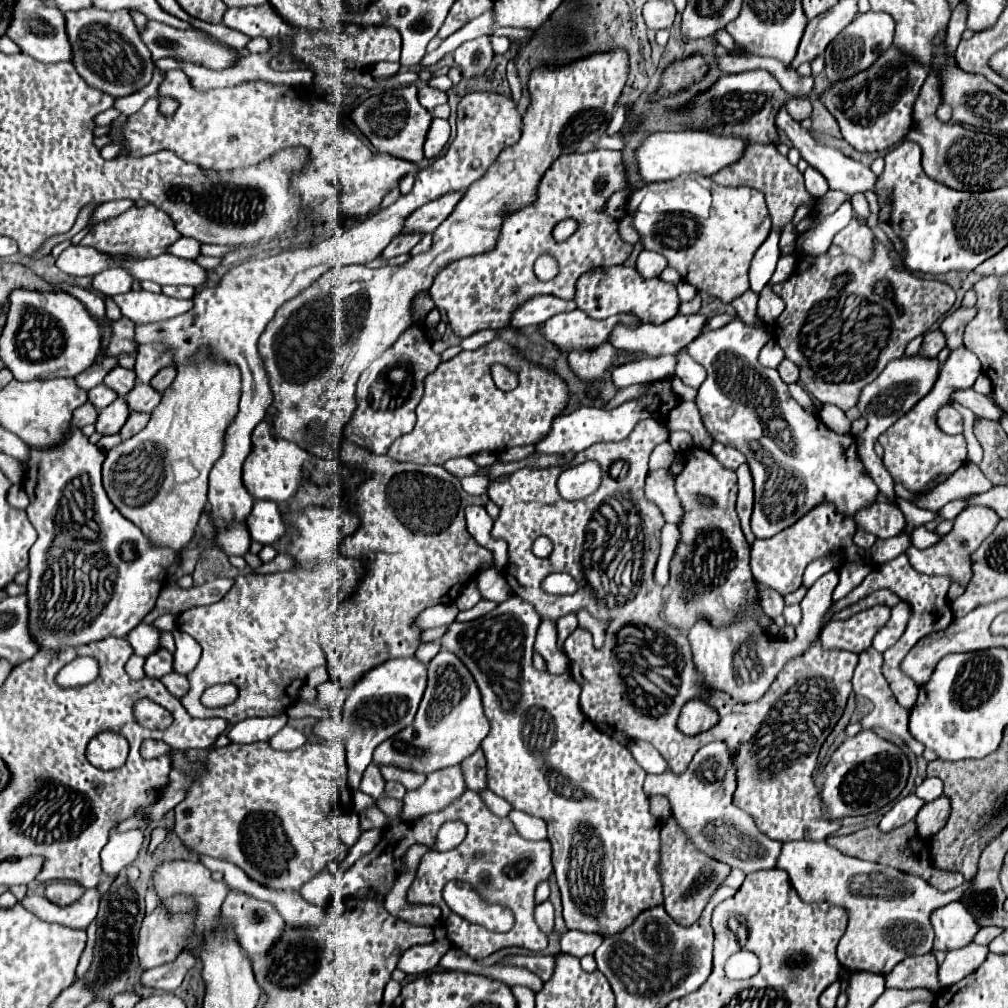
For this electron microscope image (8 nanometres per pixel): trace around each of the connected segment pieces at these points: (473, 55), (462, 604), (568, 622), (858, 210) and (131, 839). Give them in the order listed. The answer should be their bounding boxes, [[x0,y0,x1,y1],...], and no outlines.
[[454,35,494,79],[456,581,482,609],[556,615,578,651],[852,193,870,221],[102,829,142,875]]

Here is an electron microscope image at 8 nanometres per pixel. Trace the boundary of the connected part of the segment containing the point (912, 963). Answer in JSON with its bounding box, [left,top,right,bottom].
[886,951,942,993]

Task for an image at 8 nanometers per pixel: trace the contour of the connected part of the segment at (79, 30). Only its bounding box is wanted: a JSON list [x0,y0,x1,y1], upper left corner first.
[66,7,154,97]

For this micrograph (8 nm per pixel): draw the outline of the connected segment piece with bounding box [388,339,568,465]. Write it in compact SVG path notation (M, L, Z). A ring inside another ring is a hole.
M494 339L474 351L460 351L424 379L424 395L416 407L418 421L408 435L392 443L388 457L418 465L444 465L452 457L470 457L478 451L498 455L516 445L534 445L550 431L552 419L564 409L566 401L568 389L560 377L520 359L510 345ZM494 363L506 365L520 377L516 389L500 391L496 387L492 379Z

